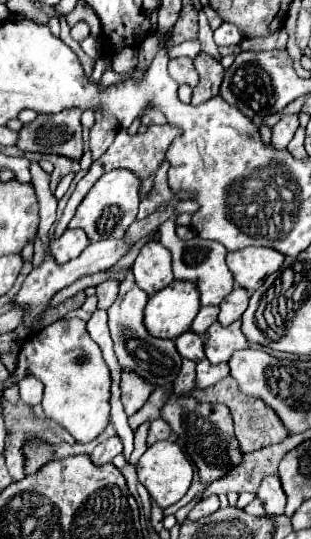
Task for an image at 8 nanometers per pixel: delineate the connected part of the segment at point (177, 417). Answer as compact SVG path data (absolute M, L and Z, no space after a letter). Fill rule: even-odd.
M175 395L171 401L167 401L161 417L171 425L171 429L177 433L177 437L183 441L185 451L193 459L193 463L199 469L201 483L213 483L221 477L225 477L229 471L233 471L243 461L243 451L239 449L237 437L233 433L233 421L231 413L221 403L199 403L193 397L177 399Z

